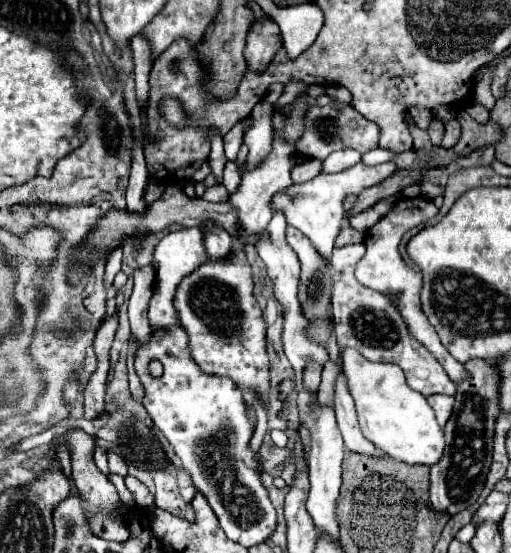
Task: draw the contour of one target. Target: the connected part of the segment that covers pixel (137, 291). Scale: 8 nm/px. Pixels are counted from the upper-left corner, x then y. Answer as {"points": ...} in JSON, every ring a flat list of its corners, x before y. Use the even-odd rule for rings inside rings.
{"points":[[138,269,134,273,134,291,128,301,128,317,132,337,136,339,138,347,146,345,152,337,152,327,148,323,148,303,154,291,152,283,152,269]]}

